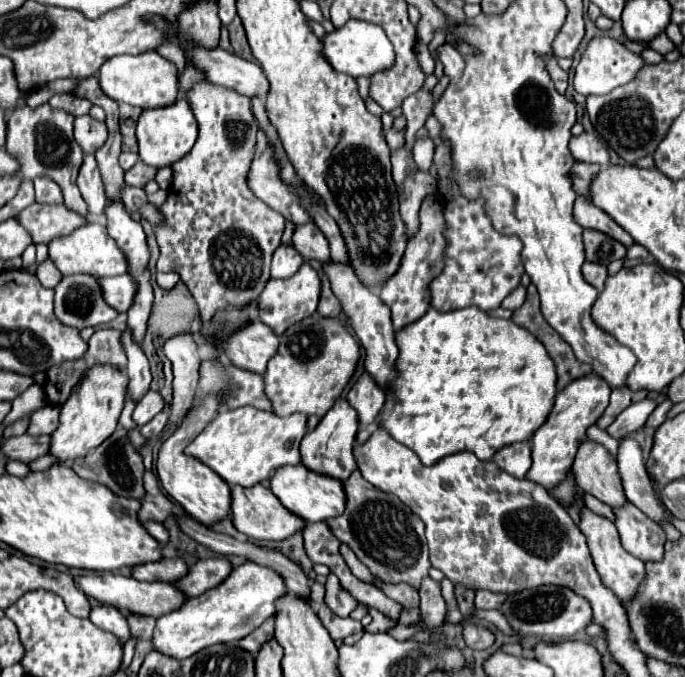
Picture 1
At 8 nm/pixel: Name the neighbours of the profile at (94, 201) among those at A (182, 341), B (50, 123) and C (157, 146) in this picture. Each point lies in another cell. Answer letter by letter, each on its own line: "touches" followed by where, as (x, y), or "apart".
A: apart
B: touches (78, 187)
C: apart

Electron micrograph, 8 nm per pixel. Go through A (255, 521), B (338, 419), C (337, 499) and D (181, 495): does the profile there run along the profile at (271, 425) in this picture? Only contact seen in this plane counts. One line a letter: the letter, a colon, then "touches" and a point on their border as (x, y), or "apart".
A: touches (244, 485)
B: touches (299, 446)
C: touches (284, 465)
D: touches (201, 460)

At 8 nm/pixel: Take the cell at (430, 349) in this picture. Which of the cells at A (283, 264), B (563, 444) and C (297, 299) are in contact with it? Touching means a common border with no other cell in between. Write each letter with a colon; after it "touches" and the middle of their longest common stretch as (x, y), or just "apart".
A: apart
B: touches (547, 416)
C: apart

